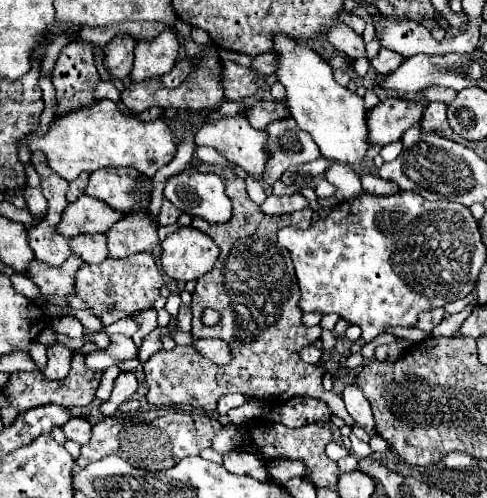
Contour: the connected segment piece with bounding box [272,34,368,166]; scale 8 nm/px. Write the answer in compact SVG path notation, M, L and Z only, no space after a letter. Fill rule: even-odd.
M276 34L272 42L272 50L276 52L278 60L276 76L278 82L286 88L286 106L290 110L290 116L302 130L306 130L314 138L322 156L350 166L362 164L368 150L364 100L348 88L340 86L332 76L330 64L310 46L286 38L286 34Z

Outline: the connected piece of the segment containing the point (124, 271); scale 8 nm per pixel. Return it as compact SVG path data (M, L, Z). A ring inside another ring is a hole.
M150 252L134 254L122 260L108 258L102 264L82 264L76 272L76 296L80 296L90 310L124 310L128 314L138 314L152 308L154 300L160 296L162 276L156 268L154 256Z

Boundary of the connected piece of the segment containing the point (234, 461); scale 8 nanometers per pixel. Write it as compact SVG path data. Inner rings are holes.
M234 450L234 452L226 454L222 464L226 470L230 470L234 474L246 474L246 476L252 476L260 482L264 482L268 478L266 462L260 460L256 454L250 454L244 450Z

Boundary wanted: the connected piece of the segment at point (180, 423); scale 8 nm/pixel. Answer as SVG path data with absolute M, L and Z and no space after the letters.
M152 408L152 410L138 410L130 416L112 416L100 420L94 426L92 438L88 444L82 446L76 464L78 468L84 468L94 460L118 454L136 468L166 470L176 466L182 458L190 454L200 454L204 448L210 448L210 440L216 434L216 430L220 430L220 422L216 418L198 416L174 408Z

